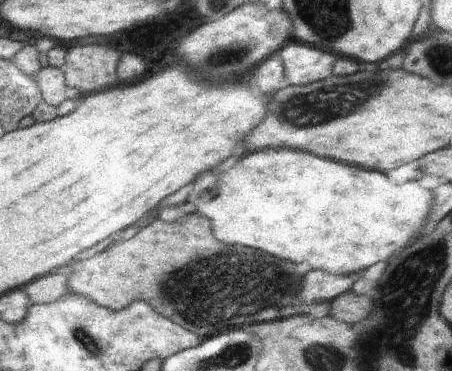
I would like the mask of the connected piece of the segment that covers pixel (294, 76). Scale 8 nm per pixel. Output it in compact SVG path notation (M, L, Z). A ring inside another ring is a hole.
M294 39L278 54L288 84L302 86L329 78L332 75L332 64L338 58L334 52L326 52Z

